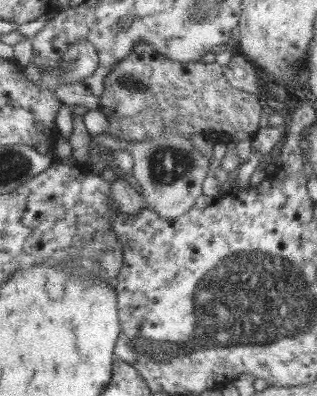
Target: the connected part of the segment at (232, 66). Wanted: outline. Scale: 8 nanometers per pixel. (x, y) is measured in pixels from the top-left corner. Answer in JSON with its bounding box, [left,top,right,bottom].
[221,51,259,95]

